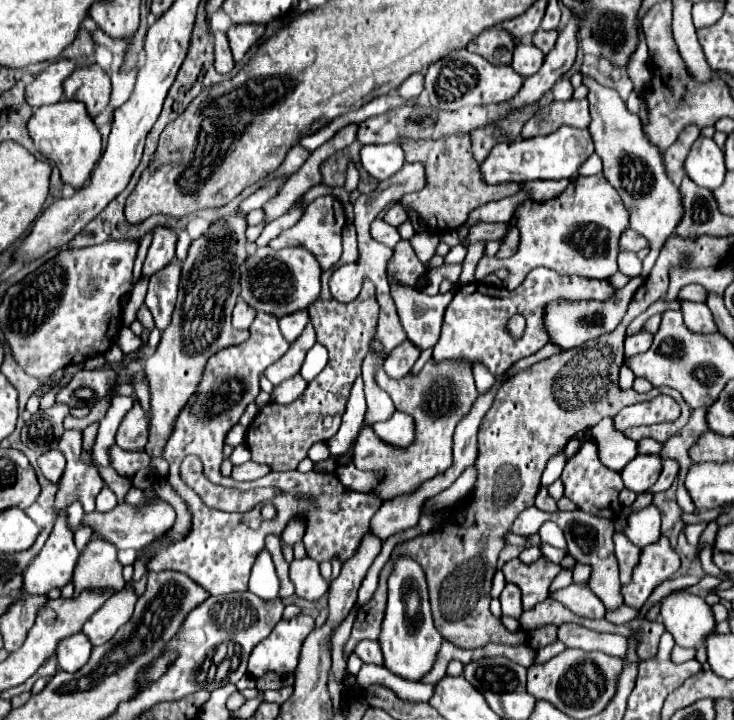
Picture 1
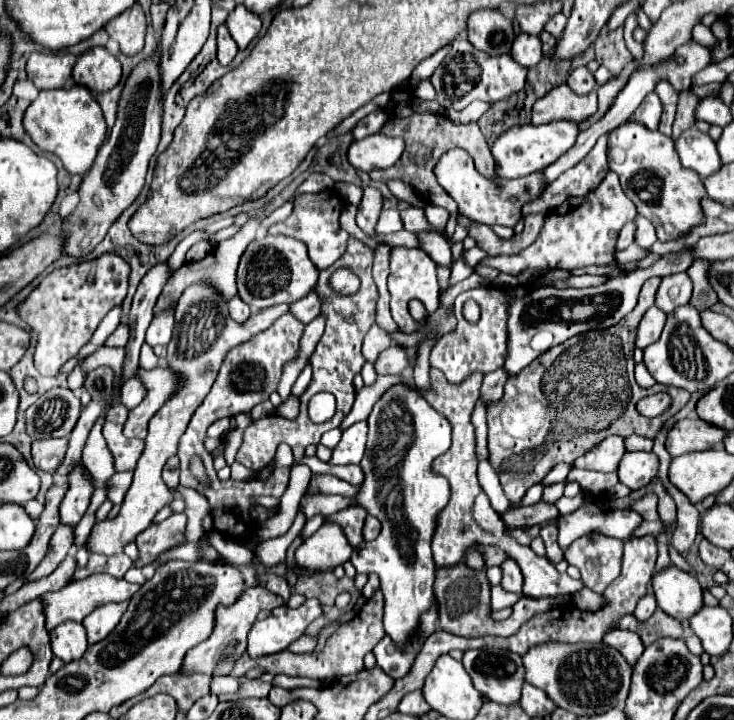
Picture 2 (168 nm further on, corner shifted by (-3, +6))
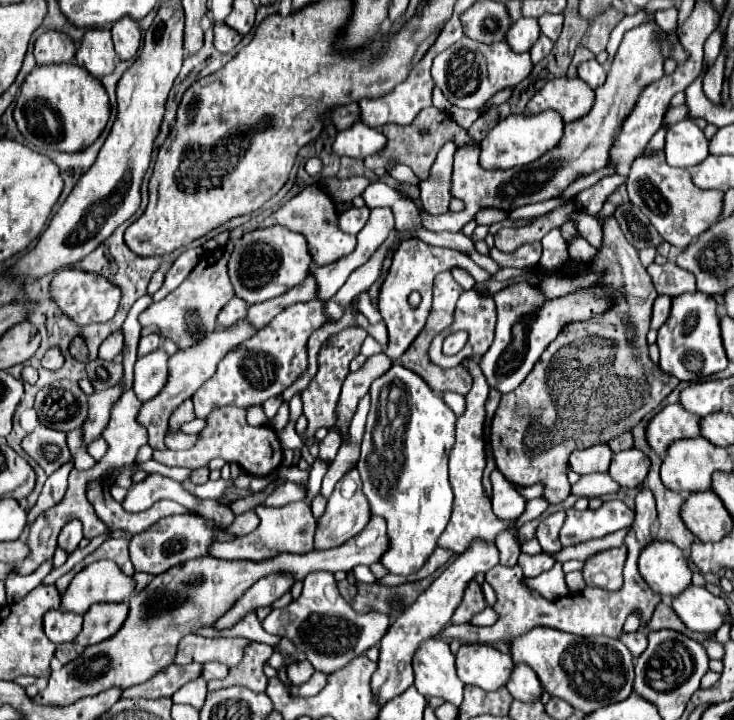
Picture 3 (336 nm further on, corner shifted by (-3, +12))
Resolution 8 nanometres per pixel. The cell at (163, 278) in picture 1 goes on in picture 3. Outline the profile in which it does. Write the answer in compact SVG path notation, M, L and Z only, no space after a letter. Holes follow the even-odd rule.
M149 334L145 338L141 338L138 344L137 356L141 357L155 351L155 348L160 347L161 342L162 339L159 334Z

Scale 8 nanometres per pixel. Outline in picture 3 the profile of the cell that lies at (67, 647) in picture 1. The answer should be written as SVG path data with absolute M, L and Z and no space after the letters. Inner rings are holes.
M49 610L43 618L43 630L53 644L75 642L77 634L81 632L81 626L83 626L83 618L73 612Z

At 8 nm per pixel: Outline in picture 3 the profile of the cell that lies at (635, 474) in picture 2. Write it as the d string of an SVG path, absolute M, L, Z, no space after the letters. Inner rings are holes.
M631 448L613 454L609 476L623 488L639 488L647 478L649 468L651 468L649 458L641 450Z

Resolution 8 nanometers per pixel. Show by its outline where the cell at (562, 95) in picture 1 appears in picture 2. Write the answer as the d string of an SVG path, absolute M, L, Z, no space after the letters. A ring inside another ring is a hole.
M581 66L567 76L567 86L571 86L571 90L577 94L589 94L595 90L595 76L585 66Z

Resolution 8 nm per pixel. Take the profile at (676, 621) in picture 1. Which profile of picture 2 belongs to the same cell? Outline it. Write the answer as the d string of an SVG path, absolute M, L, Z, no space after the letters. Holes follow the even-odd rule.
M669 564L651 578L657 606L673 618L687 622L691 614L703 606L703 594L697 578Z

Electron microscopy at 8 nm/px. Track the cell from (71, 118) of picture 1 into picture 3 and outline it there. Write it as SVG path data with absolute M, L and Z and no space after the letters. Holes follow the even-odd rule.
M55 64L55 66L37 66L23 82L17 104L15 104L15 122L19 132L37 148L37 150L61 150L61 152L81 152L91 146L103 132L109 120L109 98L103 84L93 78L87 70L77 64Z

